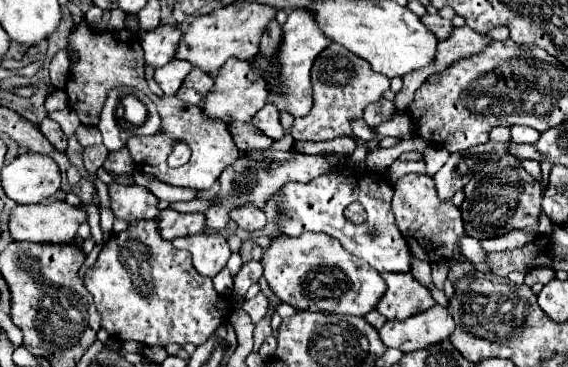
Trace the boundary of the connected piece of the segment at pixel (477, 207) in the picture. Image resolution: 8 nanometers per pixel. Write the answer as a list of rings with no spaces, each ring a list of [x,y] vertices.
[[[503,155],[499,161],[487,165],[479,173],[471,177],[471,181],[463,187],[465,201],[461,205],[463,225],[465,233],[475,239],[489,239],[499,237],[511,229],[521,227],[535,227],[539,209],[541,209],[541,185],[537,179],[533,179],[517,157]]]

